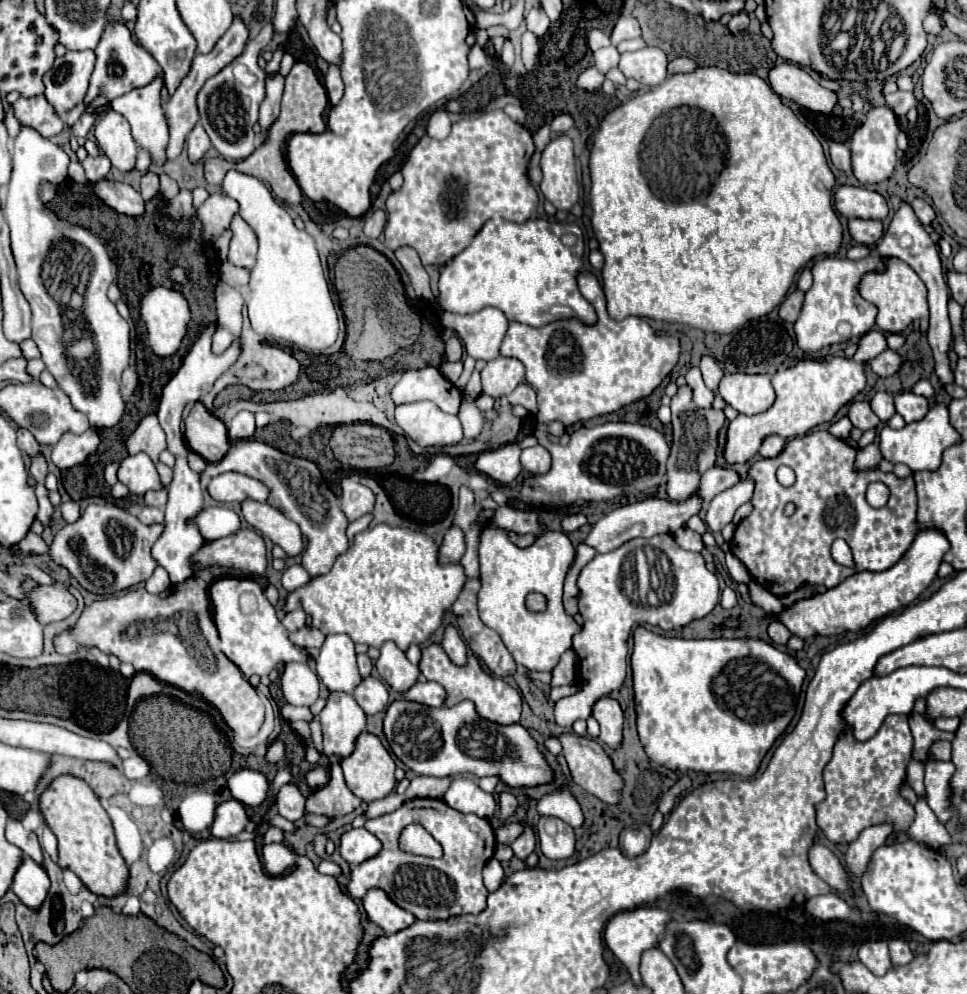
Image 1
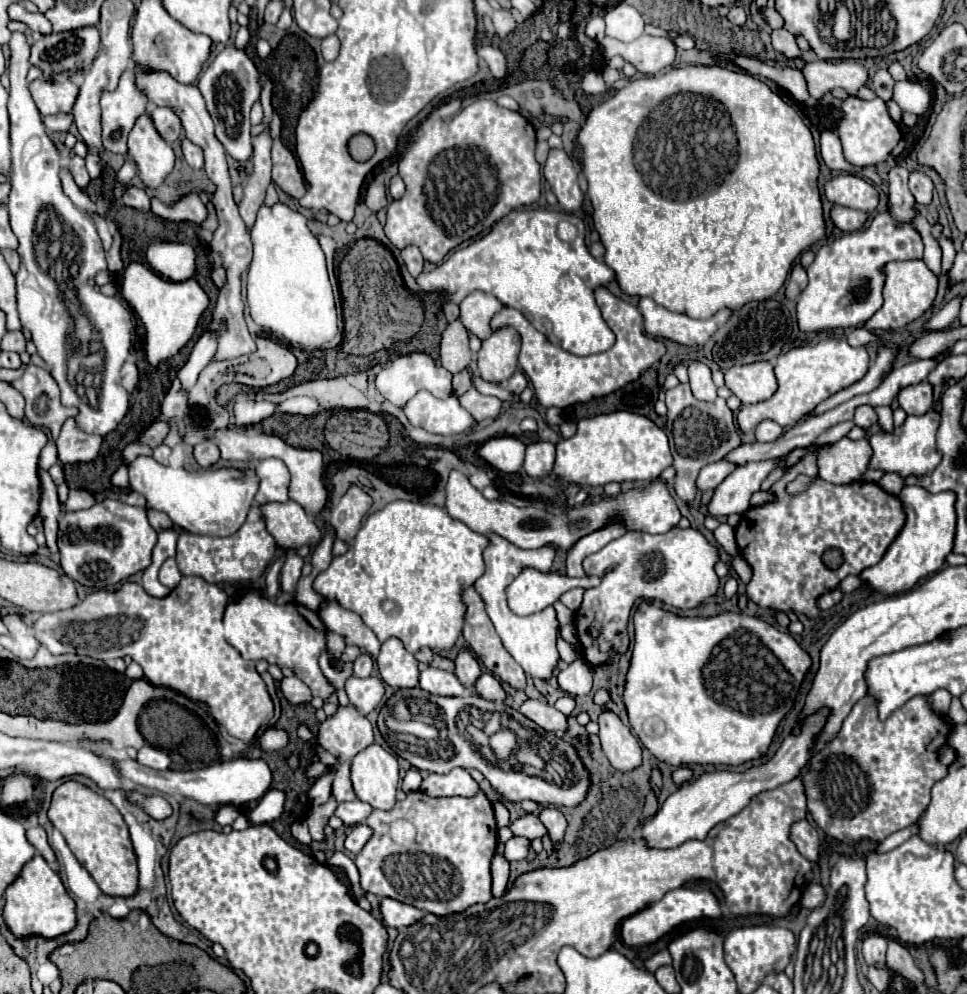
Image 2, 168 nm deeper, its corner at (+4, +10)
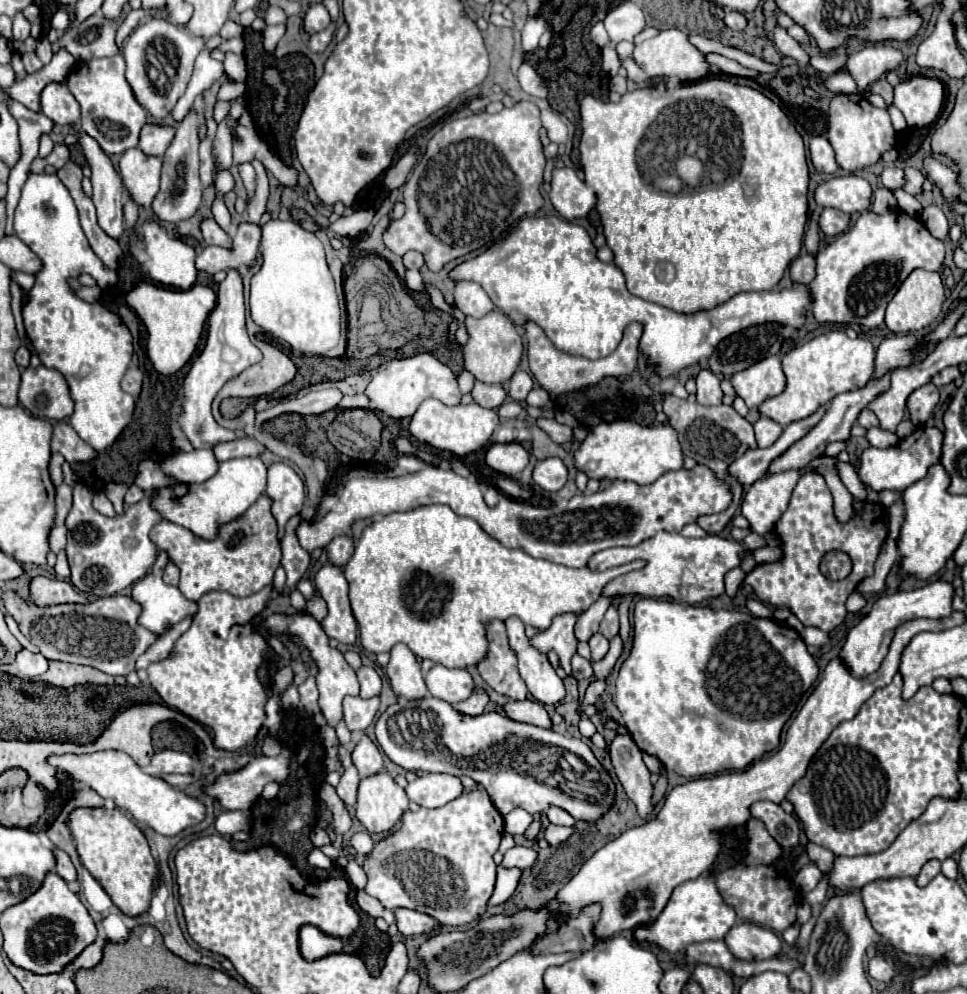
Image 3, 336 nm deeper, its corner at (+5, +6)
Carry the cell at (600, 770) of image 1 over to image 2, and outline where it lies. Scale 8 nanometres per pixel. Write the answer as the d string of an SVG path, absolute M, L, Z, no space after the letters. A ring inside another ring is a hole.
M528 698L526 702L522 702L522 706L518 708L518 712L522 712L526 718L530 718L532 722L536 722L544 730L568 730L566 716L562 712L558 712L556 708L548 706L546 702Z

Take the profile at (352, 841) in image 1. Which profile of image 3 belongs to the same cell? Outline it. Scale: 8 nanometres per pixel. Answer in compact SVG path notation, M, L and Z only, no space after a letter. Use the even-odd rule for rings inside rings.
M357 832L351 838L351 846L355 848L357 854L363 854L365 856L365 854L369 854L373 850L373 840L371 840L369 832Z

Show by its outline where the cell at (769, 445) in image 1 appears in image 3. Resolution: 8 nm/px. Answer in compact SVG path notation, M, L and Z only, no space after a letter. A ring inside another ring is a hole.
M759 418L757 424L755 424L757 446L759 446L759 448L771 446L771 444L777 440L777 436L781 434L781 430L783 430L783 428L781 428L777 422L773 422L773 420L769 420L769 418Z

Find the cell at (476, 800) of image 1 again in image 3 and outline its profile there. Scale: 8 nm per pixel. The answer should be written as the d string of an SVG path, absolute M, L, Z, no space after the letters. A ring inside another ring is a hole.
M423 774L405 788L409 800L425 808L439 808L463 794L463 784L451 774Z

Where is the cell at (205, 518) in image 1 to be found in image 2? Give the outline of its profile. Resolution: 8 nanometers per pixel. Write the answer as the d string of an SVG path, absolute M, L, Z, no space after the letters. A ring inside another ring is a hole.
M140 456L132 464L128 464L128 470L130 488L146 498L148 508L166 512L180 528L192 534L220 538L234 534L244 524L260 484L254 468L216 468L188 472L184 468L162 466L154 458L146 456Z

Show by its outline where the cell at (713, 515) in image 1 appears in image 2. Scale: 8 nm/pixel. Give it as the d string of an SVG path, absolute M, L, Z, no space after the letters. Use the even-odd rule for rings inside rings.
M780 458L748 462L736 468L714 492L708 512L716 518L724 518L728 514L744 514L748 510L748 500L752 492L760 490L764 478L780 466Z

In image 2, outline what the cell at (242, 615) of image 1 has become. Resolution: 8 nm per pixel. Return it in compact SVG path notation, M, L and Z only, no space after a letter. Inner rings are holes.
M246 592L242 598L234 598L226 606L224 630L228 642L248 660L266 660L276 666L292 668L294 674L310 686L312 696L320 696L322 700L336 694L336 688L318 666L318 658L326 652L326 626L318 618L318 612L296 602L274 604L256 592ZM308 618L314 618L314 624L310 624Z

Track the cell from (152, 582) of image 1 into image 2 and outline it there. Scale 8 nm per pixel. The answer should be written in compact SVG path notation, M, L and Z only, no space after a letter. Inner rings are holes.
M168 558L168 560L162 564L162 568L160 568L160 582L162 582L164 586L168 586L170 590L174 590L176 584L180 582L180 578L182 578L182 574L180 574L180 570L178 570L178 566L176 566L176 560L174 560L174 558Z

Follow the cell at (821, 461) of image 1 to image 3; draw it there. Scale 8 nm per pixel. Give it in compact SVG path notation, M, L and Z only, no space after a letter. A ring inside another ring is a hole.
M803 474L793 490L789 508L783 512L771 532L777 540L781 540L781 560L757 564L745 576L745 582L753 588L755 596L763 604L773 608L785 606L803 622L803 626L813 626L829 632L843 622L847 614L847 596L863 578L873 576L875 560L889 536L889 512L883 504L865 502L863 510L855 510L851 520L837 522L833 496L825 480L819 474ZM829 550L843 550L851 556L853 570L845 580L833 582L819 572L819 560Z

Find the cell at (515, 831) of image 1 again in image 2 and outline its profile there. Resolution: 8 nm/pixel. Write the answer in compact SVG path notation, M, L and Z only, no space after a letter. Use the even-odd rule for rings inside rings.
M524 814L522 818L518 818L514 824L510 824L510 830L514 832L514 836L524 836L528 840L534 838L542 838L548 834L546 826L540 822L538 816L534 814Z

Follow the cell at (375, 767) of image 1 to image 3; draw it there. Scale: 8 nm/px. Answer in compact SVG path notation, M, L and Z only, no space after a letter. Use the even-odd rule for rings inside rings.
M385 770L377 776L361 778L357 796L357 820L367 832L389 832L409 808L405 790Z

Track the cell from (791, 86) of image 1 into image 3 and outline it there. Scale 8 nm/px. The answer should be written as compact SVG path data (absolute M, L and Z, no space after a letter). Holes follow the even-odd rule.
M867 44L847 58L843 72L853 76L859 94L863 94L873 82L895 70L901 60L903 56L895 48L885 44Z

